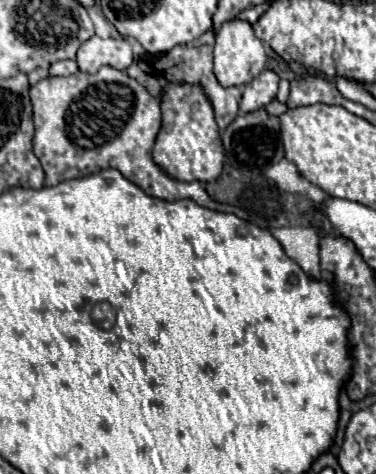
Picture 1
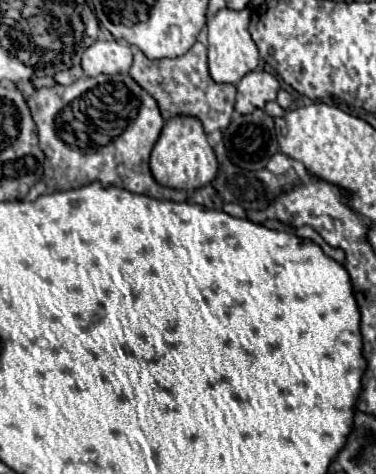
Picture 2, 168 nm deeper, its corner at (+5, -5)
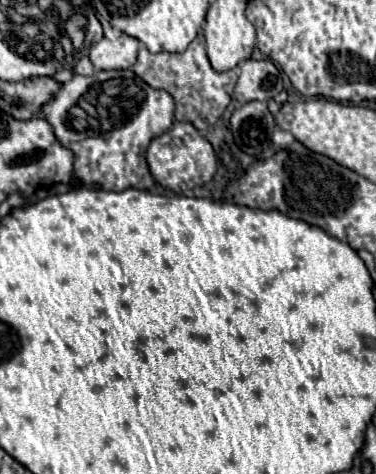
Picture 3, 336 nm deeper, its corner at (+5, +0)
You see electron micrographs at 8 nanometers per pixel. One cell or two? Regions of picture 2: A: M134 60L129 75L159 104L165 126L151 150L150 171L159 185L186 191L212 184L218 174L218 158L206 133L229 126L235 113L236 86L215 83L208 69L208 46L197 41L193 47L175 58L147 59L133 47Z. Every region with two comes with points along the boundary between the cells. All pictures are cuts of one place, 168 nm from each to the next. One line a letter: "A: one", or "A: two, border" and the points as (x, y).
A: two, border (165, 121), (176, 114), (194, 116), (200, 122), (205, 133)

